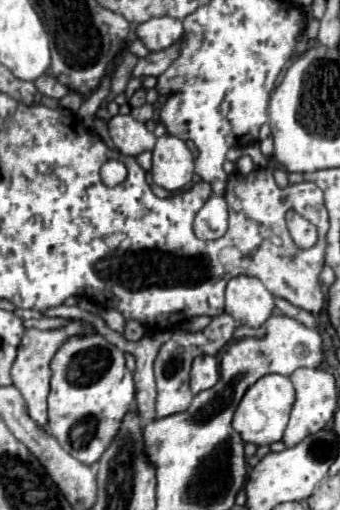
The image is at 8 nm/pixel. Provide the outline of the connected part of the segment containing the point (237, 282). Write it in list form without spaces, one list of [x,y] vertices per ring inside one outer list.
[[[237,275],[225,287],[225,313],[241,325],[261,327],[271,317],[273,307],[275,297],[255,277]]]

